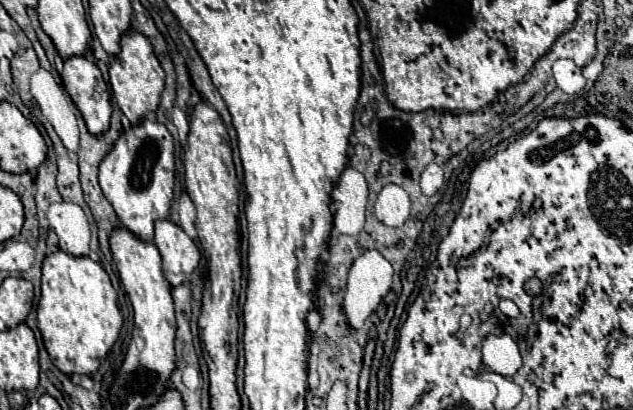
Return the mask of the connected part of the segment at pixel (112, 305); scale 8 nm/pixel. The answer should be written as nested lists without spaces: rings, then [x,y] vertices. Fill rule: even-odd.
[[[64,250],[48,254],[42,262],[42,298],[38,302],[38,328],[44,338],[44,346],[64,374],[86,374],[90,376],[100,366],[98,356],[108,356],[112,344],[118,340],[122,328],[122,314],[118,310],[118,294],[110,284],[106,270],[88,256],[72,256]]]

